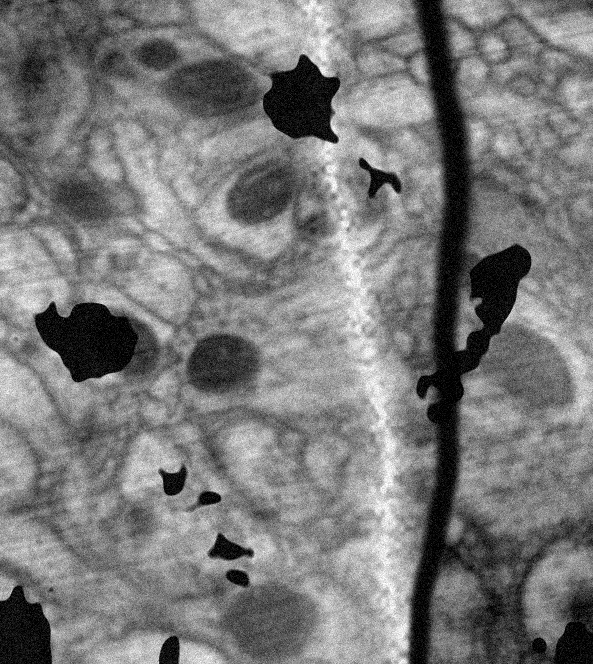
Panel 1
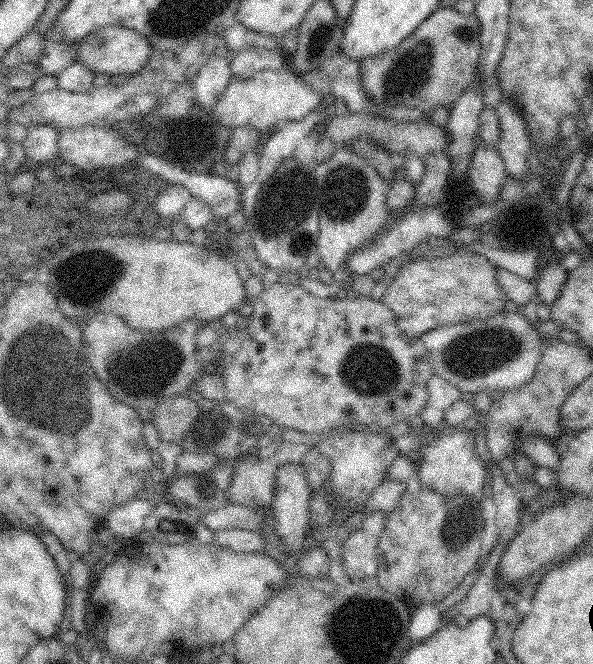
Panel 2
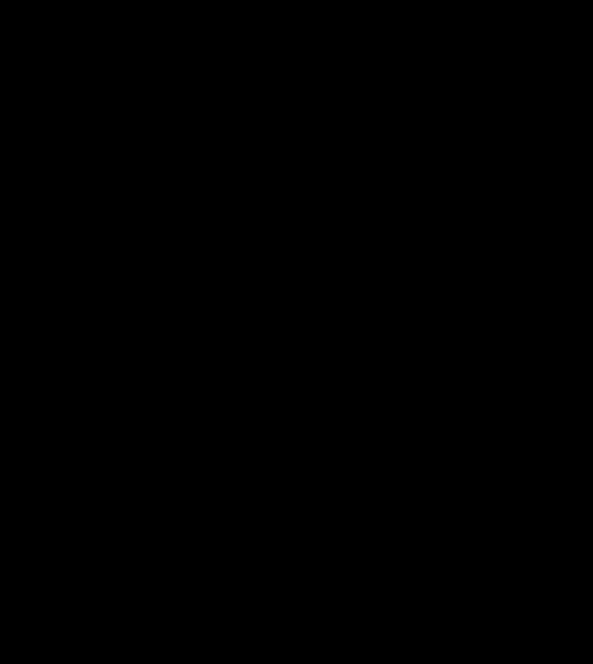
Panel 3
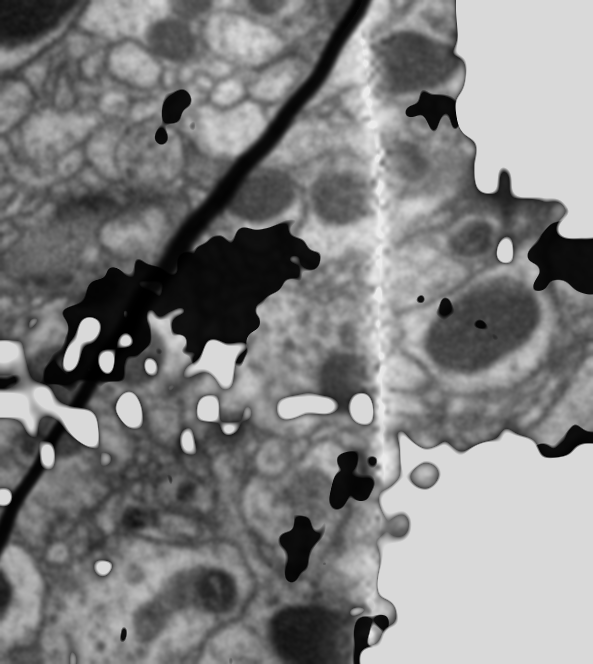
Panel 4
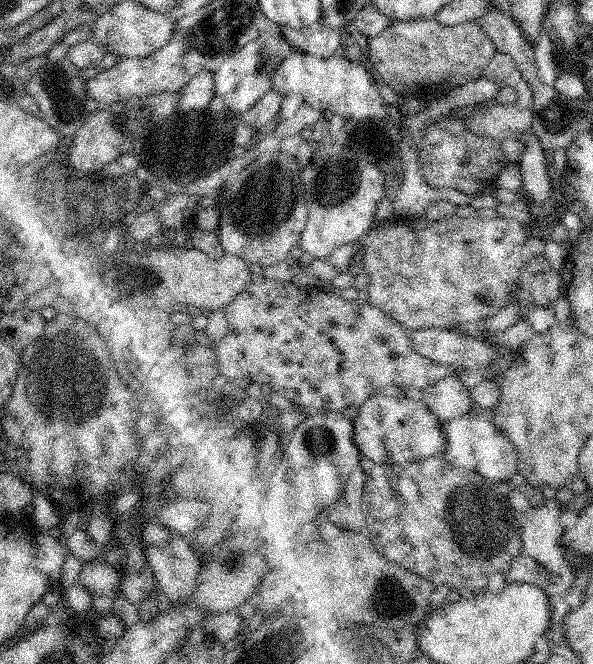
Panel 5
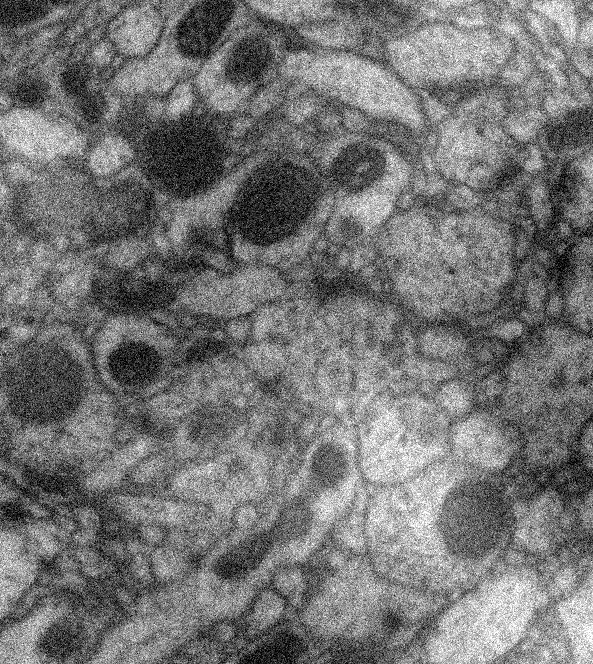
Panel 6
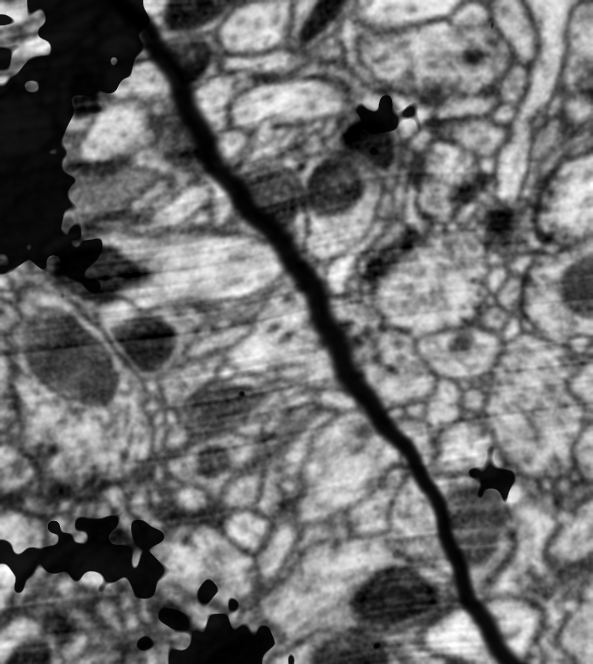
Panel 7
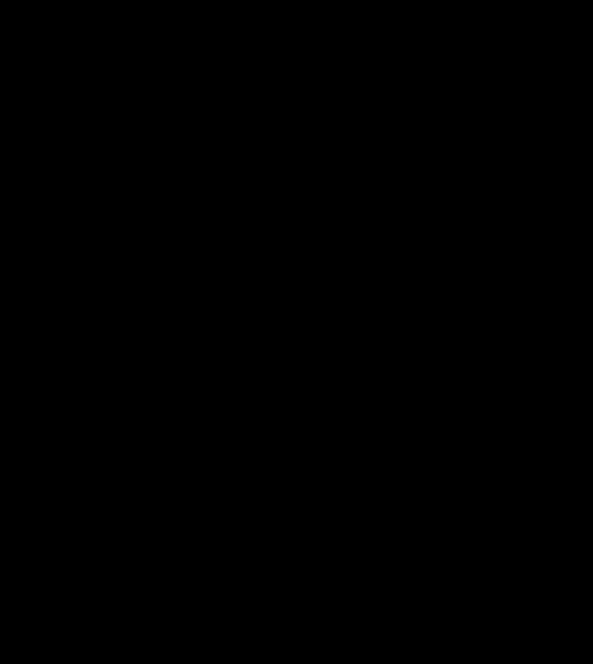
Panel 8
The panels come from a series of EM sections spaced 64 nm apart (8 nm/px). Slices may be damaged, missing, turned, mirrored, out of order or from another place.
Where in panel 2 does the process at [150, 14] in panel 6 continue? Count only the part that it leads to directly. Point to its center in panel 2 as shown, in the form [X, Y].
[110, 50]

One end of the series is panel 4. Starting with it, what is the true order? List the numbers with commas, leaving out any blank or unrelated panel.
4, 1, 2, 7, 5, 6

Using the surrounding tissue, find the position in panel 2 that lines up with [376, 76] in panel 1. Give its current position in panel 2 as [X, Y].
[263, 73]

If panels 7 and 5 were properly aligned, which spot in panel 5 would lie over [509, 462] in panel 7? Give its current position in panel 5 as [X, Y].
[508, 470]

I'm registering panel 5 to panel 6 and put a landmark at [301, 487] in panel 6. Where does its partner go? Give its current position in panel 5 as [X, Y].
[290, 463]

